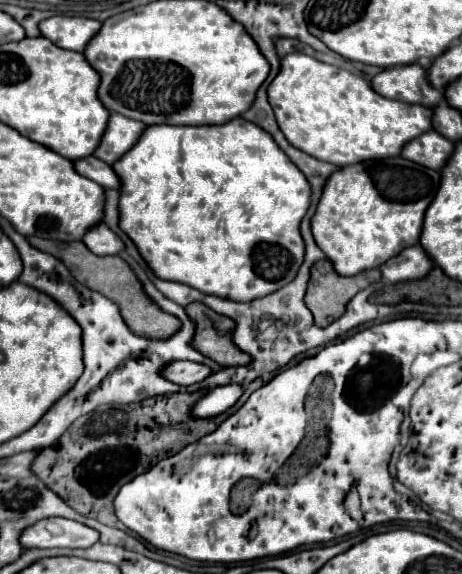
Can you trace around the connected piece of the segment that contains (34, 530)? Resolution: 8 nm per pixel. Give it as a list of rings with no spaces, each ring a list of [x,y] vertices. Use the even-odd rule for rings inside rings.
[[[44,518],[20,534],[24,548],[90,548],[98,542],[98,532],[68,518]]]

